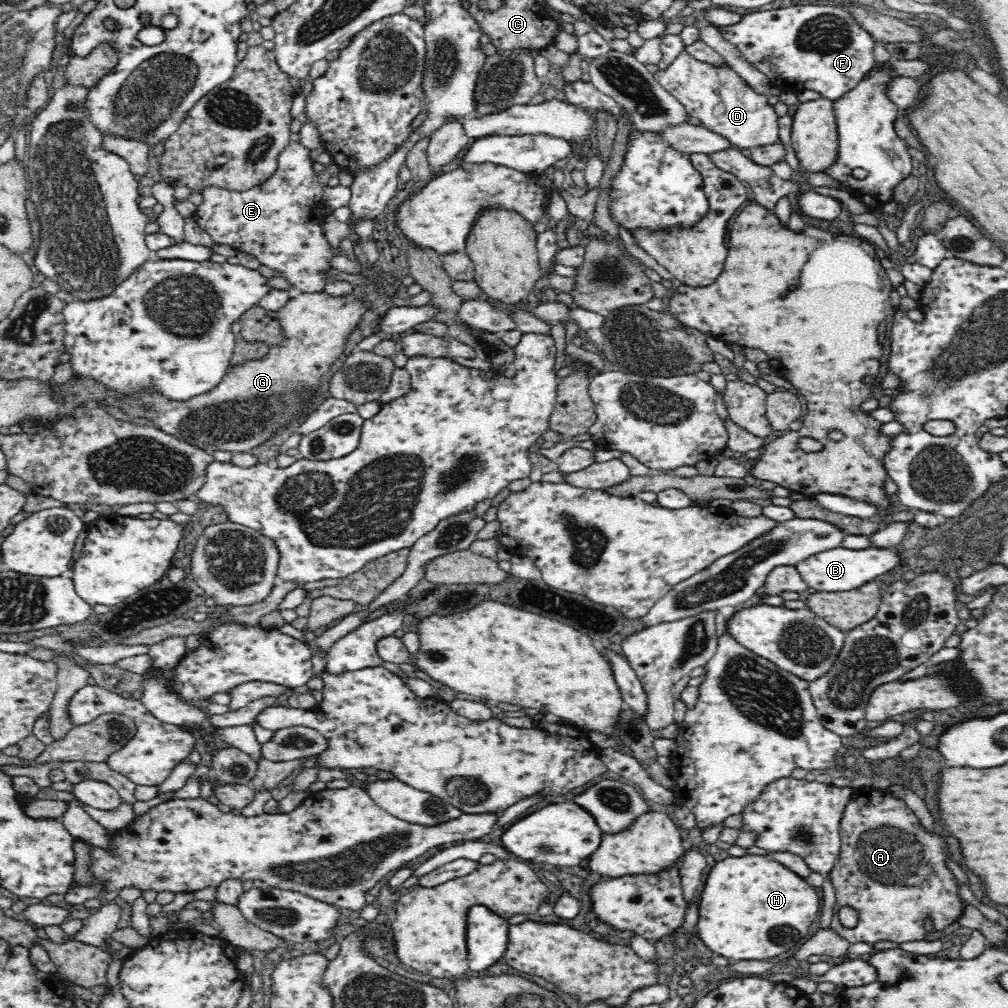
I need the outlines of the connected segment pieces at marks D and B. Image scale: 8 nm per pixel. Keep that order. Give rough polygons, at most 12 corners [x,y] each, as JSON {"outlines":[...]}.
{"outlines":[[[684,48],[654,76],[739,150],[778,142],[778,117],[730,67]],[[838,547],[795,564],[808,592],[842,593],[874,581],[894,548]]]}

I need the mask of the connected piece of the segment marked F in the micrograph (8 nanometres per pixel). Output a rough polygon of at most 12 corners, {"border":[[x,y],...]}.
{"border":[[839,3],[719,26],[782,91],[835,101],[875,65]]}

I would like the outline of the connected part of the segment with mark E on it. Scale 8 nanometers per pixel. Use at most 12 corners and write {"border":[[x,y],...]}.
{"border":[[290,143],[249,189],[200,189],[190,218],[302,293],[331,282],[323,188]]}

